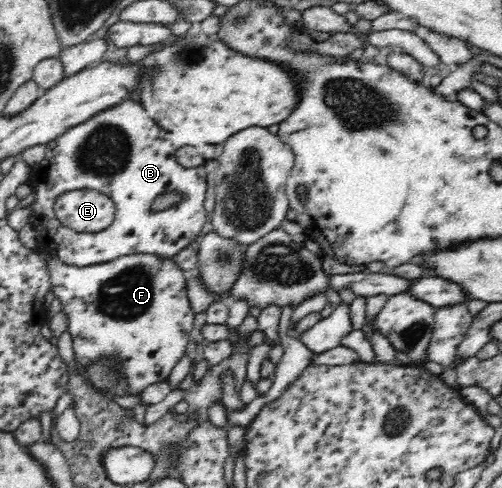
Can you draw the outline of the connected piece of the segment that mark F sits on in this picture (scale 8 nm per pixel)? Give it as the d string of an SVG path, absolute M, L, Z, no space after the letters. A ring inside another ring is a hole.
M55 255L52 256L52 261L48 265L48 272L51 281L51 291L60 301L61 312L65 313L67 317L67 332L72 338L73 352L75 360L81 363L86 370L92 368L94 363L98 361L110 361L112 367L112 374L118 376L125 383L125 396L136 397L139 396L148 385L154 385L158 381L165 381L174 369L175 365L184 357L186 347L190 341L190 333L192 333L192 326L194 323L194 316L196 313L191 309L188 303L187 293L185 290L186 274L182 270L176 268L172 264L172 259L160 259L153 255L124 255L110 261L110 263L98 263L93 266L76 267L62 263Z

